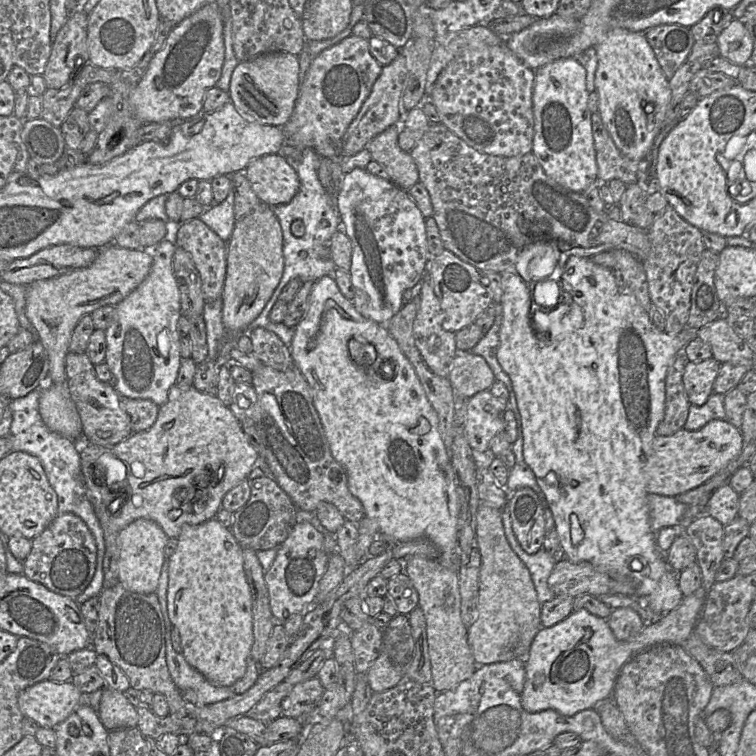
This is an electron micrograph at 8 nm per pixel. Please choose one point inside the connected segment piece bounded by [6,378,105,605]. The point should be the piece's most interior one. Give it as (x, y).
(60, 457)

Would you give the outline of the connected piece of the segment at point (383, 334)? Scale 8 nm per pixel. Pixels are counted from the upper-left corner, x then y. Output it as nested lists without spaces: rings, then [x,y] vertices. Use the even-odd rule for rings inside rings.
[[[327,275],[314,282],[307,312],[294,328],[290,352],[309,385],[331,454],[344,468],[348,489],[362,503],[364,517],[378,523],[380,534],[389,535],[398,542],[428,539],[440,551],[438,561],[443,566],[459,571],[460,501],[449,452],[440,436],[435,410],[427,400],[411,363],[387,329],[362,316],[352,301],[341,293],[334,278]],[[351,339],[370,344],[361,347],[358,353],[353,353],[353,360],[348,351]],[[373,350],[376,359],[371,366],[358,364],[358,361],[369,359]],[[386,361],[394,364],[394,374],[379,369]]]

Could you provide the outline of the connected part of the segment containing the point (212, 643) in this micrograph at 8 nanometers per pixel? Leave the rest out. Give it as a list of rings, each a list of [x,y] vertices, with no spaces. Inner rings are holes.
[[[212,518],[200,524],[185,523],[182,526],[181,533],[178,537],[178,545],[169,558],[168,567],[168,590],[167,590],[167,609],[171,624],[177,628],[181,637],[182,654],[187,663],[200,672],[208,682],[215,686],[232,686],[240,680],[246,672],[247,662],[251,656],[251,649],[254,642],[253,636],[253,613],[252,613],[252,598],[250,588],[246,579],[243,566],[242,547],[236,541],[231,529],[224,527],[216,518]]]

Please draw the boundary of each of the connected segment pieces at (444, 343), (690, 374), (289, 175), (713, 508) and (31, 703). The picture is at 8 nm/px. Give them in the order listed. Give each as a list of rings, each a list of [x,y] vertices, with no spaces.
[[[428,273],[419,285],[420,305],[413,322],[413,338],[425,365],[434,374],[449,375],[456,352],[455,335],[443,329],[444,312]]]
[[[715,358],[702,361],[686,361],[683,385],[691,404],[701,406],[713,392],[713,385],[720,369]]]
[[[280,153],[253,159],[244,174],[260,201],[269,206],[289,203],[299,190],[296,170]]]
[[[728,483],[713,492],[706,505],[706,514],[718,520],[724,526],[738,517],[740,494]]]
[[[47,679],[26,688],[18,696],[18,706],[23,716],[36,722],[39,727],[50,729],[65,721],[83,703],[86,703],[85,695],[71,681]]]

